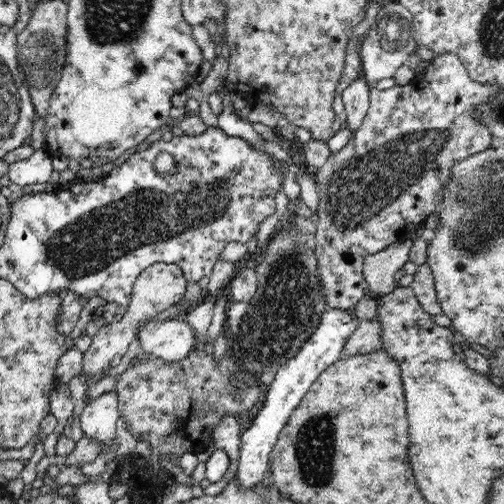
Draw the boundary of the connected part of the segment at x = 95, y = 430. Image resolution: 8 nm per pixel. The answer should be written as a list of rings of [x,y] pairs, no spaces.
[[[110,391],[92,399],[79,416],[83,434],[102,445],[102,452],[112,446],[118,422],[118,395]]]

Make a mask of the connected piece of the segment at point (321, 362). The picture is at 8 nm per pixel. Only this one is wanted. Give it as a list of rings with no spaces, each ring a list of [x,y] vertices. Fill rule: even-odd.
[[[328,308],[320,318],[317,332],[314,332],[310,339],[306,340],[296,356],[290,358],[286,364],[282,364],[275,371],[272,383],[264,386],[267,390],[265,403],[255,419],[250,420],[246,431],[240,436],[240,464],[236,468],[236,477],[244,489],[251,489],[262,481],[264,472],[268,470],[270,452],[272,452],[284,424],[322,371],[342,357],[344,342],[352,336],[358,324],[360,324],[360,320],[356,319],[348,309]]]

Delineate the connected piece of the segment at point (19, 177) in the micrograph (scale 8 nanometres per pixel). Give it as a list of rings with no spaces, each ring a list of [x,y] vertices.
[[[45,148],[35,150],[30,158],[16,161],[9,166],[8,178],[22,187],[47,183],[54,170],[52,158],[53,155]]]

